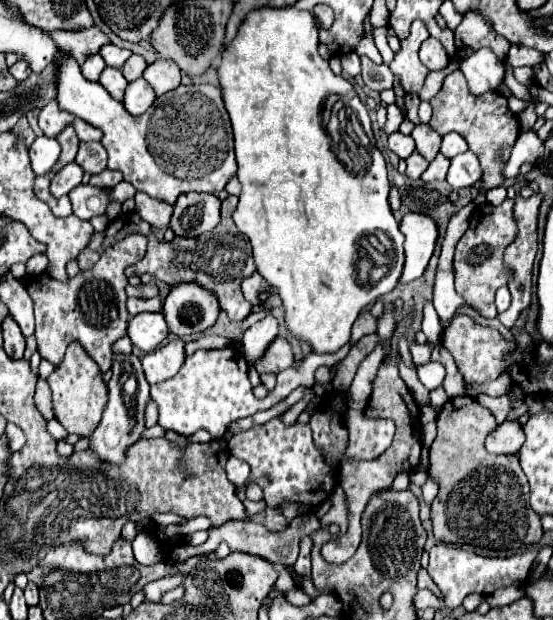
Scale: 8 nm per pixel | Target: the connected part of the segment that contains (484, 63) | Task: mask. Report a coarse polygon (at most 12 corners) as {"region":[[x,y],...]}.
{"region":[[489,48],[461,62],[473,96],[503,84],[505,66]]}

